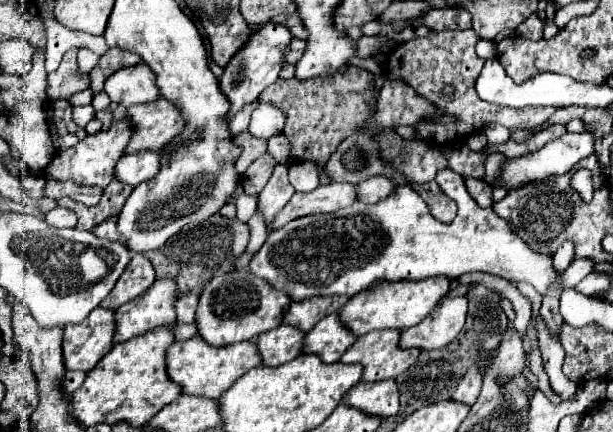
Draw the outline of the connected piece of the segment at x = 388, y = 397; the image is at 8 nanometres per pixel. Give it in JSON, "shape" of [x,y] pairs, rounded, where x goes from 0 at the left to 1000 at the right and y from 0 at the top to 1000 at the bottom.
{"shape":[[[644,880],[622,884],[586,884],[582,898],[569,903],[560,921],[569,940],[595,949],[599,958],[615,963],[644,963],[651,954],[651,903]]]}

